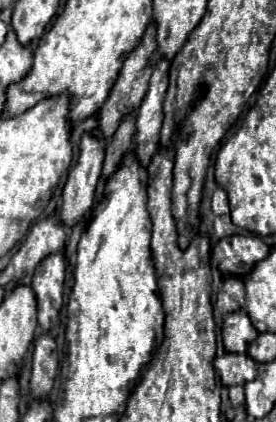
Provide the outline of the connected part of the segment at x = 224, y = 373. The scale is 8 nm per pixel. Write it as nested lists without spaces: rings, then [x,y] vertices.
[[[225,353],[223,357],[214,360],[213,366],[225,387],[245,385],[247,381],[253,381],[257,375],[257,363],[251,361],[251,357],[239,353]]]

